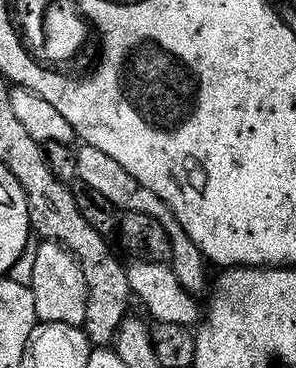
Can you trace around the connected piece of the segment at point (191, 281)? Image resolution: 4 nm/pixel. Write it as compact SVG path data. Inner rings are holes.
M86 144L80 145L77 150L77 172L79 173L79 182L87 185L93 193L100 194L109 205L116 206L119 210L128 210L127 214L131 216L144 214L147 218L156 218L160 228L167 233L165 238L170 243L169 265L174 270L177 280L181 280L183 287L192 294L202 295L202 290L207 286L209 263L197 248L197 244L193 244L193 240L189 240L185 228L181 228L177 216L169 208L169 204L165 204L165 200L161 200L156 194L149 192L149 188L145 188L137 180L133 180L133 176L129 176L129 172L125 172L125 168L121 168L121 164L117 164L117 160L113 160L113 156L105 156L105 152L101 152L101 148L93 148Z

